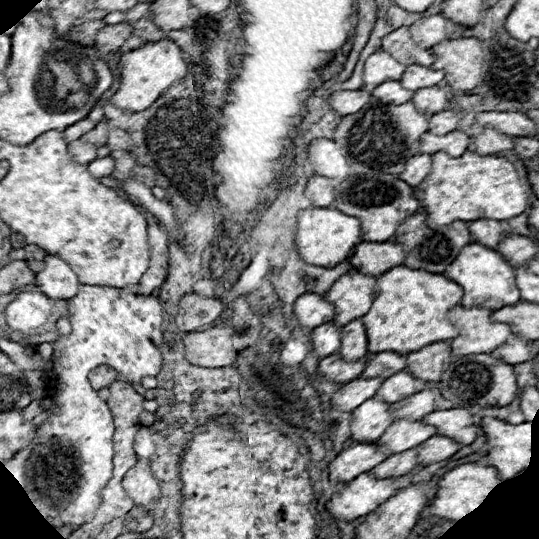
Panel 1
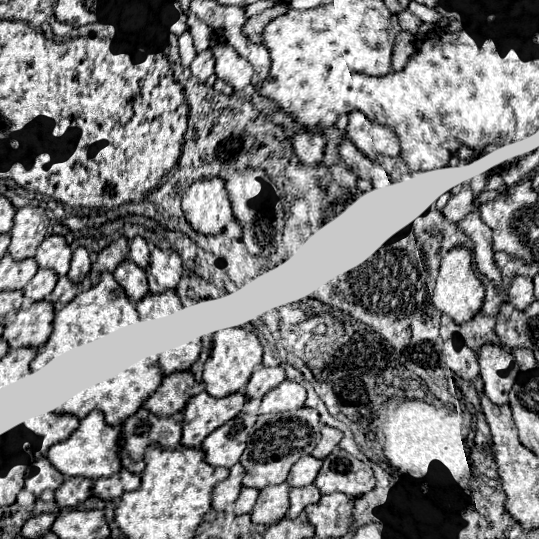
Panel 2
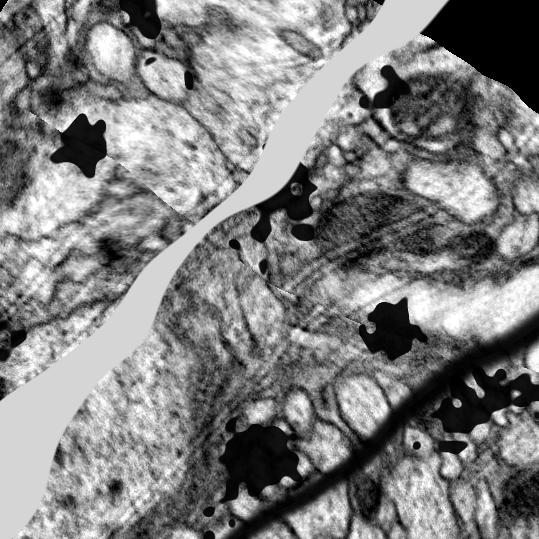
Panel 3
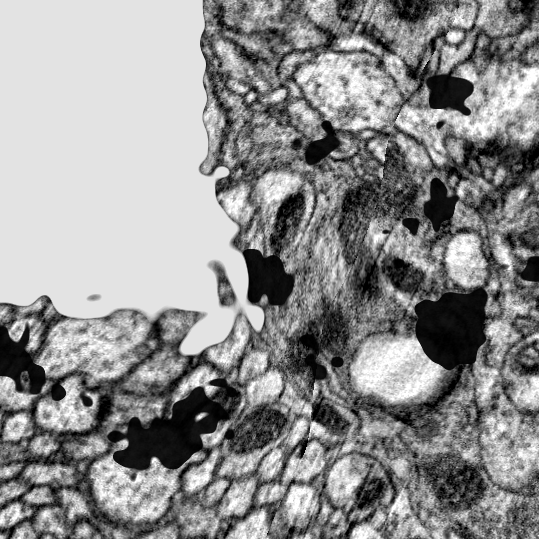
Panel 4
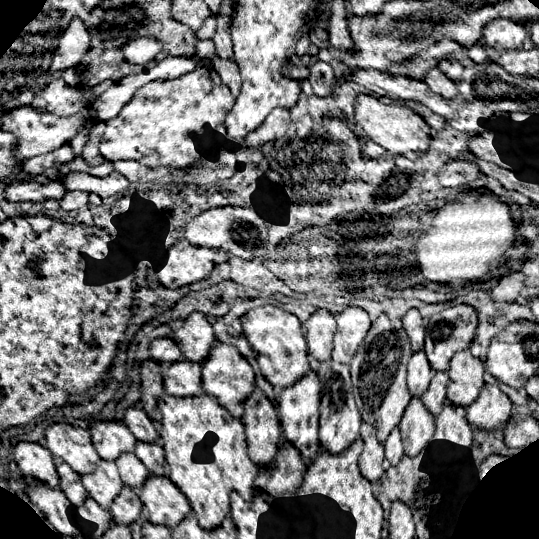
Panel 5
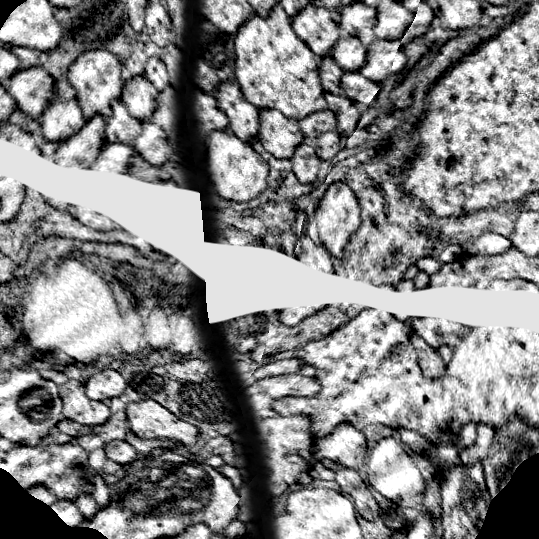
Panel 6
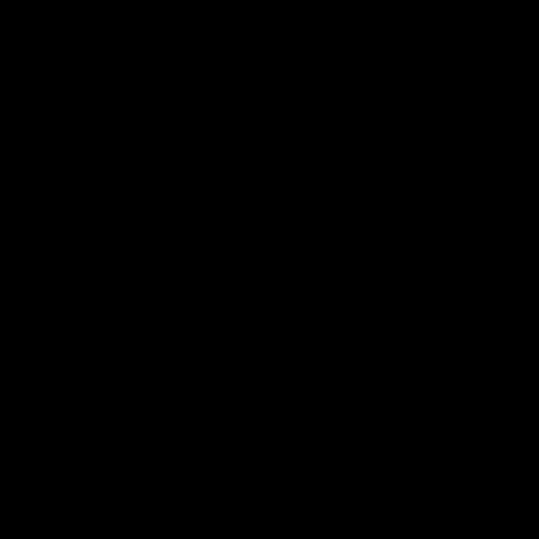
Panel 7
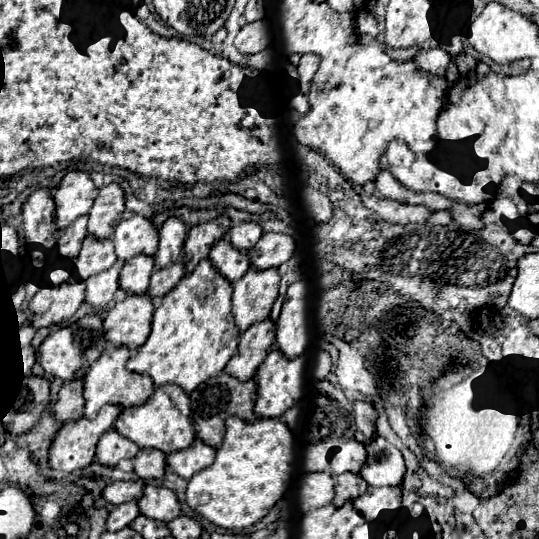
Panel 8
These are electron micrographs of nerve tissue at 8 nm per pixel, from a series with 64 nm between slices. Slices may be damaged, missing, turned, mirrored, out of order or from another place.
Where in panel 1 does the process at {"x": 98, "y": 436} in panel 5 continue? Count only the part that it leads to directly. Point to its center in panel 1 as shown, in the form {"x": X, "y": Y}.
{"x": 368, "y": 421}

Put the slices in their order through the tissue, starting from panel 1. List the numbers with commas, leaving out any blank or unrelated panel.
1, 3, 6, 8, 2, 5, 4

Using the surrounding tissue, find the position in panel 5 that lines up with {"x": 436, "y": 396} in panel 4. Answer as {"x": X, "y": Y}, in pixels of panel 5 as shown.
{"x": 509, "y": 235}

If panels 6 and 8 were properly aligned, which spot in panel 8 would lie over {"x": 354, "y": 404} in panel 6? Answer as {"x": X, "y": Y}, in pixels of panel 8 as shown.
{"x": 388, "y": 88}

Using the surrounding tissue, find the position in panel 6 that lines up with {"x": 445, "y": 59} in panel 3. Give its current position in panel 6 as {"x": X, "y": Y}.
{"x": 142, "y": 529}

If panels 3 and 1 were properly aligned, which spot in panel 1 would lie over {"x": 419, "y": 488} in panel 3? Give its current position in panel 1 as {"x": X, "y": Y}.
{"x": 457, "y": 186}

